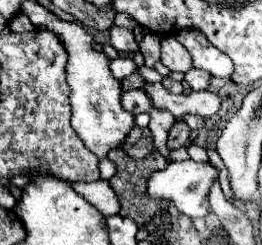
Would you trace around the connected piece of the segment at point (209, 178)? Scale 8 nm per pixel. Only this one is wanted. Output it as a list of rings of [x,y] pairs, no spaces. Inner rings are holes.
[[[170,161],[162,171],[156,171],[154,175],[150,175],[146,189],[148,195],[152,195],[154,199],[164,199],[174,203],[174,207],[188,215],[188,217],[204,217],[210,207],[208,207],[208,193],[210,187],[218,181],[220,169],[214,167],[210,161],[206,163],[196,163],[196,161]]]

